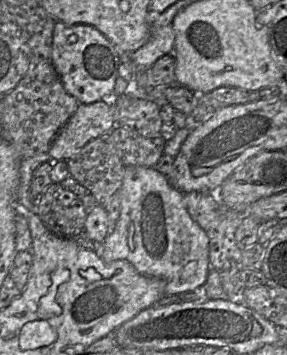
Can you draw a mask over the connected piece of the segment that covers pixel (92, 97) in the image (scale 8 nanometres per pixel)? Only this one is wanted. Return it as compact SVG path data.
M56 21L50 61L66 92L81 104L101 101L104 95L114 91L120 57L115 46L93 26L66 25Z

